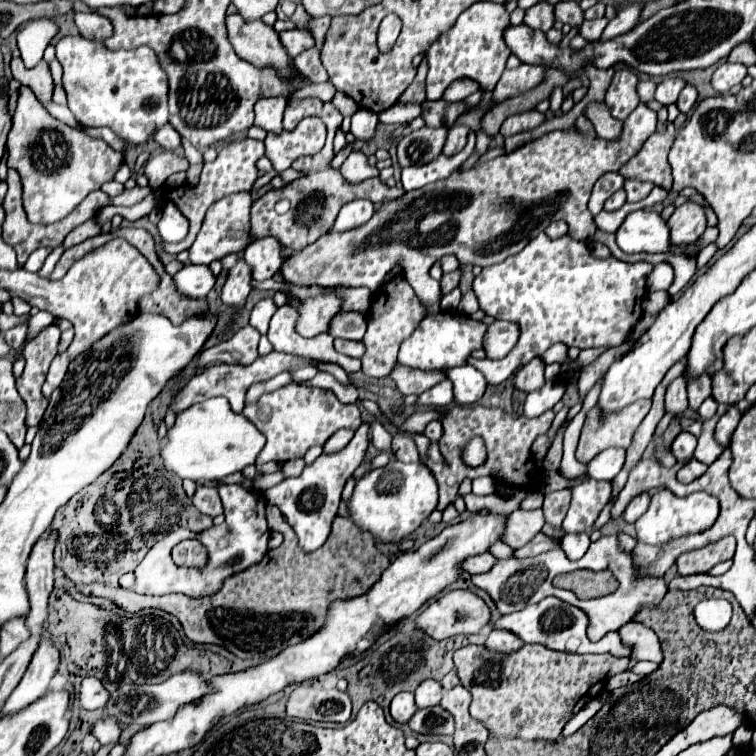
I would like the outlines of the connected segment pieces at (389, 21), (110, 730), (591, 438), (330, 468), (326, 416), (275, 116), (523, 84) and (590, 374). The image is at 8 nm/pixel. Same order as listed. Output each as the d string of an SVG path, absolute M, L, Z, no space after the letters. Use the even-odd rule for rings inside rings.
M388 14L382 24L380 24L380 30L378 30L378 48L380 52L390 52L392 46L396 44L396 38L394 36L394 14Z
M106 718L94 726L94 736L100 740L100 744L114 744L114 742L118 742L120 728L116 726L116 722L112 718ZM98 732L100 732L100 736L96 736Z
M640 400L640 402L626 406L624 410L610 414L602 424L602 420L600 422L596 420L596 418L600 418L600 410L598 408L590 410L586 416L582 434L580 434L576 458L586 464L598 452L602 452L610 446L616 446L616 448L630 446L634 432L640 426L646 412L648 412L648 404L646 404L646 400Z
M362 424L344 450L340 450L336 454L318 456L316 462L306 466L298 478L286 478L278 486L264 492L268 504L278 506L280 512L286 516L288 524L294 528L294 532L298 536L298 546L304 552L314 552L316 548L320 548L326 542L326 538L330 534L332 518L338 512L342 488L344 488L348 476L354 474L354 470L364 460L368 444L370 444L368 442L368 426Z
M288 384L264 394L256 404L244 406L242 414L266 436L266 446L258 454L256 466L262 466L266 462L286 462L292 458L304 458L308 448L316 444L322 446L336 430L356 430L362 424L360 410L356 404L340 402L330 390L300 384Z
M272 96L272 98L260 98L254 106L256 112L256 126L262 126L266 132L280 132L282 130L282 112L286 106L284 96Z
M522 64L514 70L504 70L502 78L494 88L494 102L502 102L510 96L532 90L544 80L544 74L548 70L550 70L548 66L530 66L530 64Z
M628 340L628 342L624 342L618 348L608 348L598 360L594 360L590 366L582 368L580 378L578 378L578 394L580 394L580 400L584 400L584 396L592 390L592 386L600 380L600 376L610 368L610 364L616 358L620 358L624 352L628 352L634 344L636 344L636 340Z

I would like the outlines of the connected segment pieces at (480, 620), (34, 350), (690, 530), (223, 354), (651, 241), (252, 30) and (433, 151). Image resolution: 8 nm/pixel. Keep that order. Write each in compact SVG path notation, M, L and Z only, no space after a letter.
M452 590L434 600L418 618L416 626L444 640L456 634L478 634L490 628L490 608L470 590Z
M50 324L24 344L22 356L26 360L26 368L24 374L16 380L16 388L28 408L28 416L26 416L28 426L40 424L42 414L48 406L48 398L44 398L42 394L42 384L50 362L58 354L56 352L58 340L60 340L60 328L56 324Z
M660 488L652 500L650 508L636 520L636 540L640 544L662 546L668 544L672 538L682 538L688 534L700 534L714 526L718 518L718 500L706 492L694 492L684 498L676 498L670 490Z
M252 326L240 328L232 338L206 348L198 354L198 368L204 368L214 362L226 362L226 364L250 364L258 356L258 340L260 332Z
M636 210L616 230L616 244L626 254L666 252L670 248L670 230L656 210Z
M232 14L226 18L226 28L228 40L242 60L248 60L256 66L272 64L280 76L290 74L288 68L292 66L292 60L282 48L278 32L272 26L264 24L262 20L246 22L240 14Z
M420 128L416 132L406 134L398 142L398 164L410 166L410 164L424 164L434 160L444 146L448 130L446 128Z

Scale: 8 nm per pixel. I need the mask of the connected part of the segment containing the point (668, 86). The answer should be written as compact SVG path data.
M666 78L658 84L656 88L656 100L664 106L676 102L676 98L680 96L680 90L686 86L686 82L682 78Z

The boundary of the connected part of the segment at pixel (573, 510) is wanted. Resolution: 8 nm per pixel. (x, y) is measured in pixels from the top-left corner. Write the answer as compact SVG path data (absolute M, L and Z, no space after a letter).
M584 480L578 486L572 488L572 502L570 510L562 522L562 528L570 534L580 532L592 532L594 522L606 502L612 496L612 484L610 482L598 482L598 480Z

